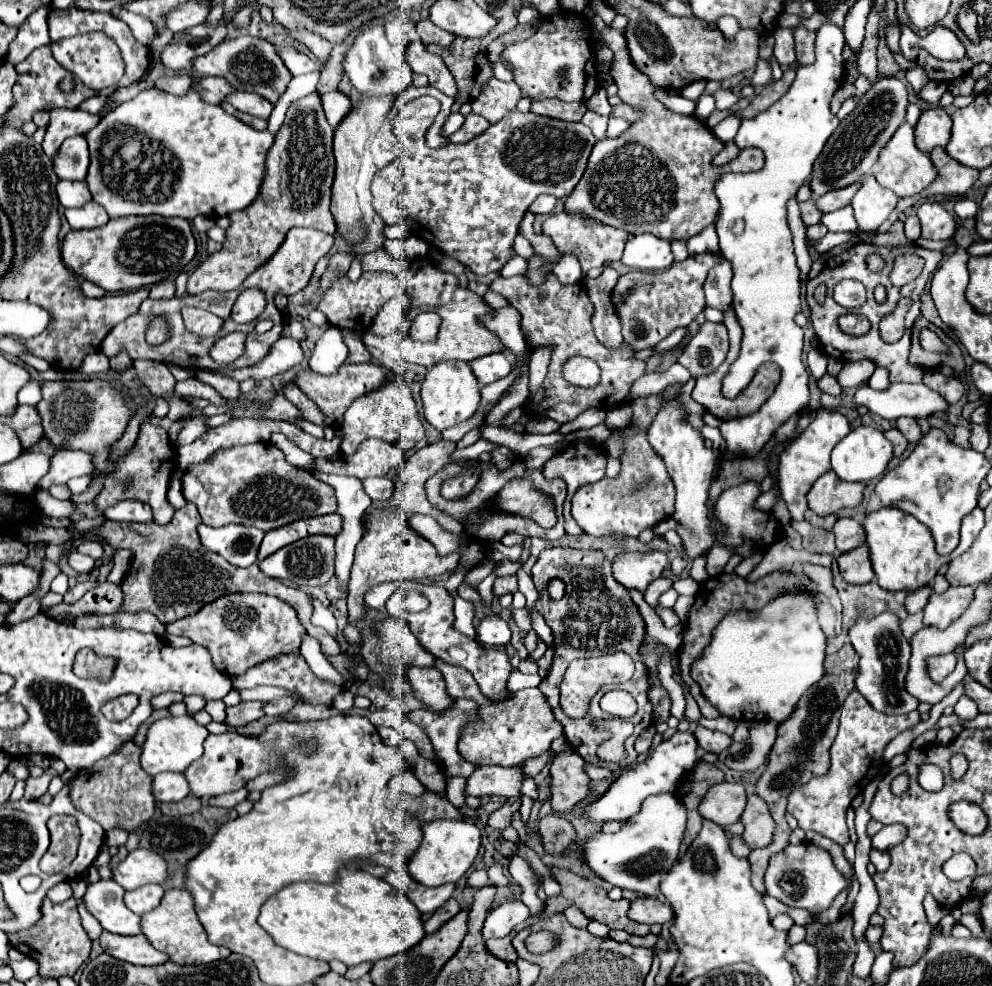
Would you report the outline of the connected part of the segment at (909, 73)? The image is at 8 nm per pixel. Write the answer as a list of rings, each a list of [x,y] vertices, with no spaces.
[[[914,65],[906,71],[906,79],[917,93],[929,82],[926,72],[918,65]]]

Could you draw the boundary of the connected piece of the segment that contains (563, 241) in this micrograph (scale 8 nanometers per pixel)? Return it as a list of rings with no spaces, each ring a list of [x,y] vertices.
[[[556,212],[556,214],[548,216],[544,220],[544,224],[542,224],[542,232],[556,242],[556,246],[558,246],[558,250],[562,254],[568,252],[568,254],[576,256],[584,274],[594,266],[604,266],[604,264],[618,262],[622,258],[624,244],[626,244],[628,236],[630,236],[624,230],[604,226],[600,222],[594,222],[594,220],[586,220],[576,212],[568,212],[568,214],[566,212]]]

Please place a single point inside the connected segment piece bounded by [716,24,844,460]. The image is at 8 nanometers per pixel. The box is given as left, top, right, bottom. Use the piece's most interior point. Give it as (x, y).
(754, 235)

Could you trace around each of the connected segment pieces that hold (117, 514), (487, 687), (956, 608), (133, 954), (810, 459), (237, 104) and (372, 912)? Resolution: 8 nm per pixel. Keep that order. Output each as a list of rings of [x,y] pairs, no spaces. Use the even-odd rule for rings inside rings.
[[[120,500],[112,508],[106,508],[104,516],[116,522],[150,522],[152,520],[150,506],[142,504],[140,500]]]
[[[410,582],[412,588],[420,588],[428,600],[430,600],[430,606],[424,610],[424,612],[416,612],[416,614],[410,614],[402,608],[402,602],[394,598],[390,598],[388,602],[388,610],[390,610],[390,616],[394,618],[402,618],[410,624],[410,630],[414,632],[414,636],[420,640],[420,644],[432,652],[434,656],[442,658],[444,662],[448,664],[454,664],[454,666],[462,666],[466,668],[474,678],[476,682],[480,684],[480,690],[486,698],[490,700],[506,700],[510,694],[506,690],[506,680],[508,680],[508,674],[512,672],[512,666],[508,662],[508,656],[502,652],[502,650],[496,650],[496,648],[484,648],[480,646],[480,642],[476,638],[470,638],[466,634],[458,634],[454,630],[454,610],[452,610],[452,596],[446,592],[446,588],[442,586],[426,586],[426,584],[416,584],[416,582]]]
[[[950,586],[942,594],[932,592],[924,608],[924,626],[948,628],[970,606],[972,594],[974,594],[972,586]]]
[[[104,930],[100,936],[100,944],[106,954],[110,954],[118,960],[124,960],[128,964],[136,964],[136,966],[158,966],[158,964],[164,964],[170,960],[166,954],[158,952],[142,934],[116,936],[116,934],[110,934]]]
[[[818,408],[812,424],[794,442],[790,442],[788,448],[782,452],[780,464],[778,464],[778,480],[780,480],[782,498],[794,520],[804,520],[804,512],[808,510],[808,500],[806,500],[808,490],[822,474],[826,474],[832,468],[830,452],[850,430],[852,430],[852,426],[846,416],[842,416],[840,412],[834,412],[834,410]]]
[[[236,92],[232,98],[226,98],[226,102],[230,102],[240,112],[246,112],[264,120],[270,116],[274,108],[274,104],[270,104],[266,98],[262,98],[260,94],[252,94],[252,92]]]
[[[342,870],[334,884],[290,884],[264,902],[258,924],[286,950],[324,962],[340,960],[346,966],[402,954],[426,936],[418,908],[366,870]]]

